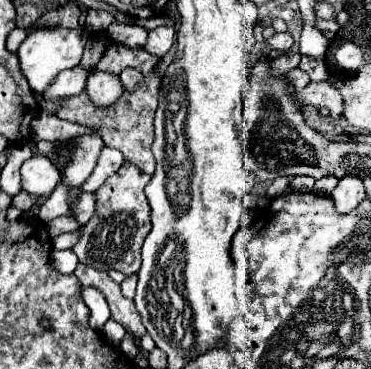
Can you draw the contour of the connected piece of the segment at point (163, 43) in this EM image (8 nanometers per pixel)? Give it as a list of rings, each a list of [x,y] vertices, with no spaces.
[[[162,25],[162,27],[156,27],[154,31],[148,33],[148,41],[146,41],[144,49],[150,51],[152,55],[164,57],[170,51],[172,43],[174,43],[174,27]]]

